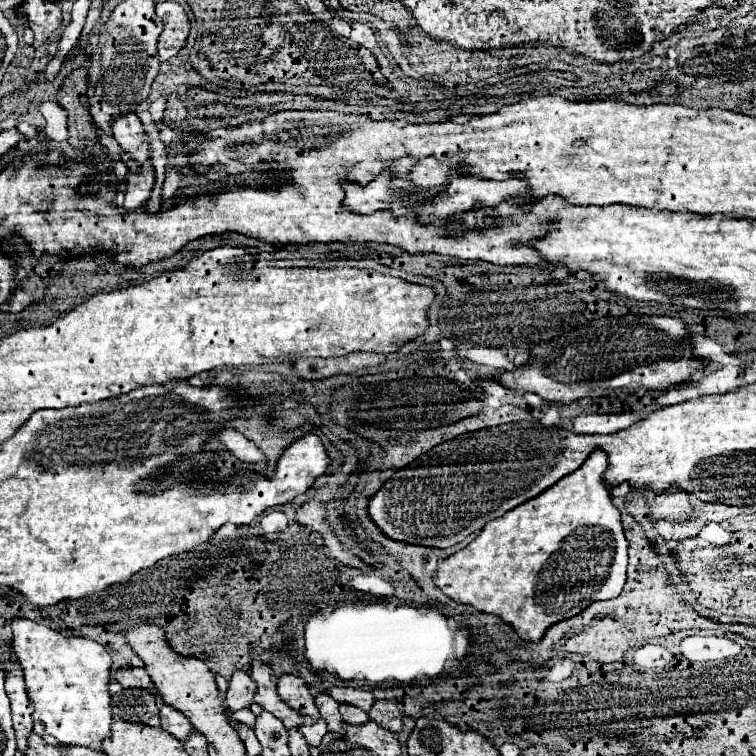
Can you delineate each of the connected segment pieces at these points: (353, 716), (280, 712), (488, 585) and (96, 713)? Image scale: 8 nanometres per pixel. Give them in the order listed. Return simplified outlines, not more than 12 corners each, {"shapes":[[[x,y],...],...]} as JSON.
{"shapes":[[[341,705],[341,717],[349,725],[369,721],[367,713]],[[253,661],[257,683],[253,701],[281,719],[287,731],[299,729],[303,717],[283,705],[269,665]],[[597,449],[439,563],[455,603],[539,643],[619,597]],[[15,617],[33,717],[61,745],[111,735],[111,655]]]}

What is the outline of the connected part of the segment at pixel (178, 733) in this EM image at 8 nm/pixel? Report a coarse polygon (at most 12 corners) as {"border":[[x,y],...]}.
{"border":[[163,705],[161,729],[179,741],[189,739],[193,725],[169,705]]}

